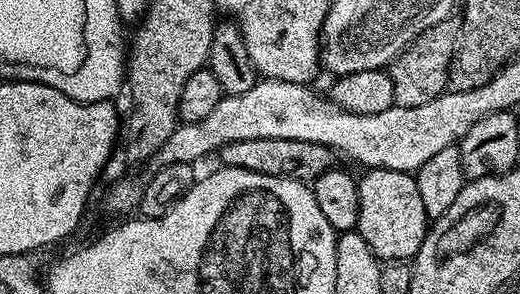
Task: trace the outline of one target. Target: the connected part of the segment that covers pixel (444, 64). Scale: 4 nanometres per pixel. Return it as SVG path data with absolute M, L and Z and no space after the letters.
M457 21L441 22L428 28L417 40L390 63L388 73L394 85L394 100L404 108L416 108L420 104L428 104L428 100L447 93L450 80L450 61L458 49L457 37L460 26Z

